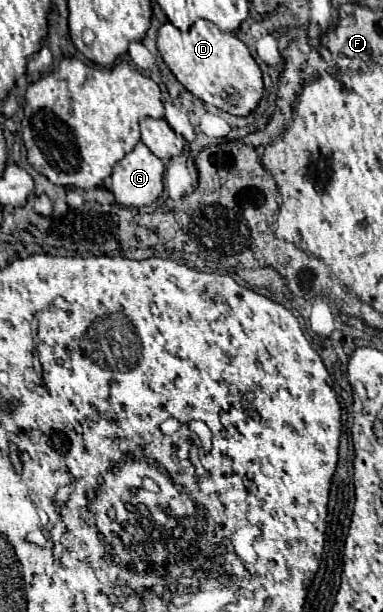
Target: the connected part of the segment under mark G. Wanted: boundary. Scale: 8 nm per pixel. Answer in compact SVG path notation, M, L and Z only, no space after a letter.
M138 142L136 148L114 166L110 192L122 206L148 206L162 194L164 170L164 162Z

